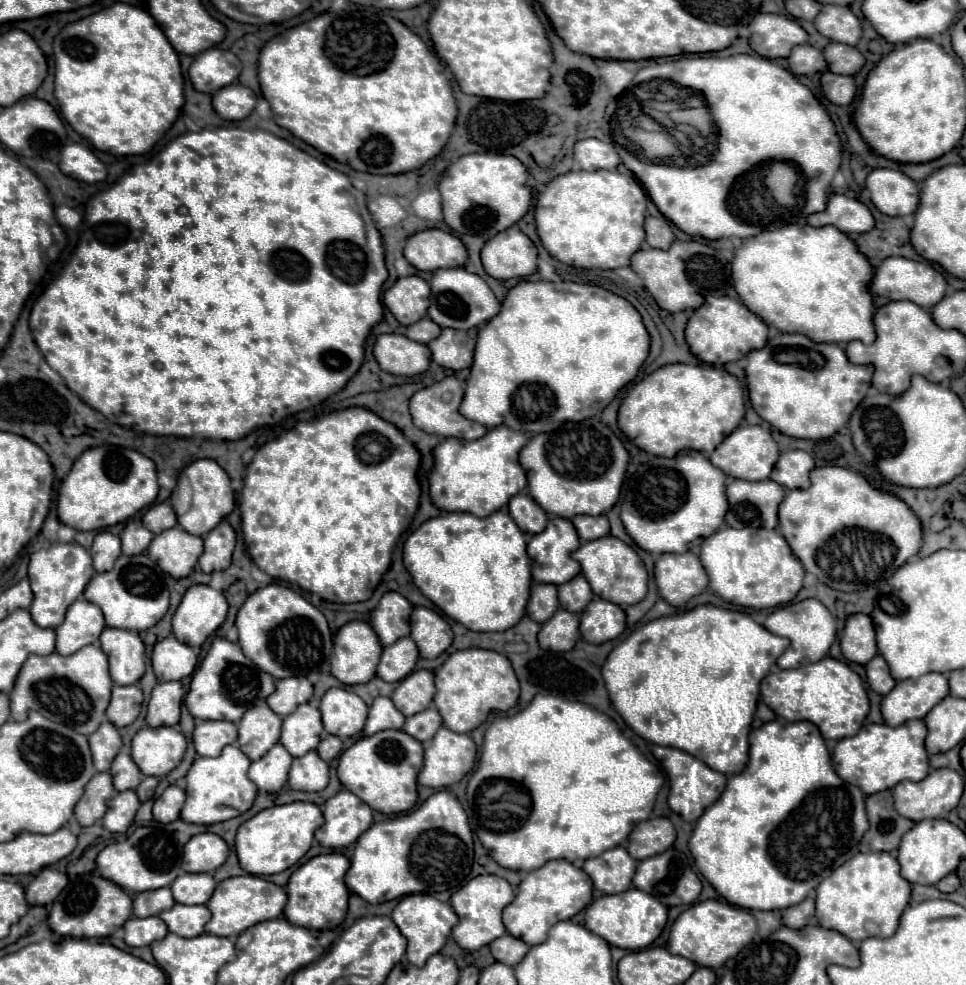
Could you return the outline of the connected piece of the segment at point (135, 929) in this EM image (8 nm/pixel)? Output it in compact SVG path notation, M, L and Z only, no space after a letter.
M158 916L148 918L130 918L124 924L124 942L128 946L148 946L154 940L160 940L168 934L166 924Z

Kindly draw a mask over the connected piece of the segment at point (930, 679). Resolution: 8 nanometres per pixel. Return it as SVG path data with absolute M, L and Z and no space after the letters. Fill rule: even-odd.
M928 672L918 680L902 680L882 700L884 722L900 726L908 720L924 718L948 694L948 680L938 672Z

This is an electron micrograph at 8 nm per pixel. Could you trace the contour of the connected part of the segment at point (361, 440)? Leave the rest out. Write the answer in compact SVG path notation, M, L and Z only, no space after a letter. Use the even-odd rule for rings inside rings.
M356 406L348 410L331 412L309 422L297 422L296 426L288 430L284 436L279 436L276 440L257 448L254 460L246 468L240 512L242 512L242 534L244 534L248 554L252 556L256 566L266 574L270 574L272 578L298 584L302 590L314 592L328 602L352 604L352 602L368 600L390 566L394 544L404 534L404 530L408 528L408 524L412 522L418 510L418 498L420 498L420 482L416 476L418 468L420 468L420 452L416 450L416 446L410 440L406 440L404 434L392 422L380 418L368 408Z

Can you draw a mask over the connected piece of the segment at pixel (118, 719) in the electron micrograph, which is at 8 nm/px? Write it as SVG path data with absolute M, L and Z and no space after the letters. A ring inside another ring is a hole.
M132 684L132 686L114 686L112 688L112 700L106 710L108 720L116 728L124 728L136 720L142 708L142 690Z

